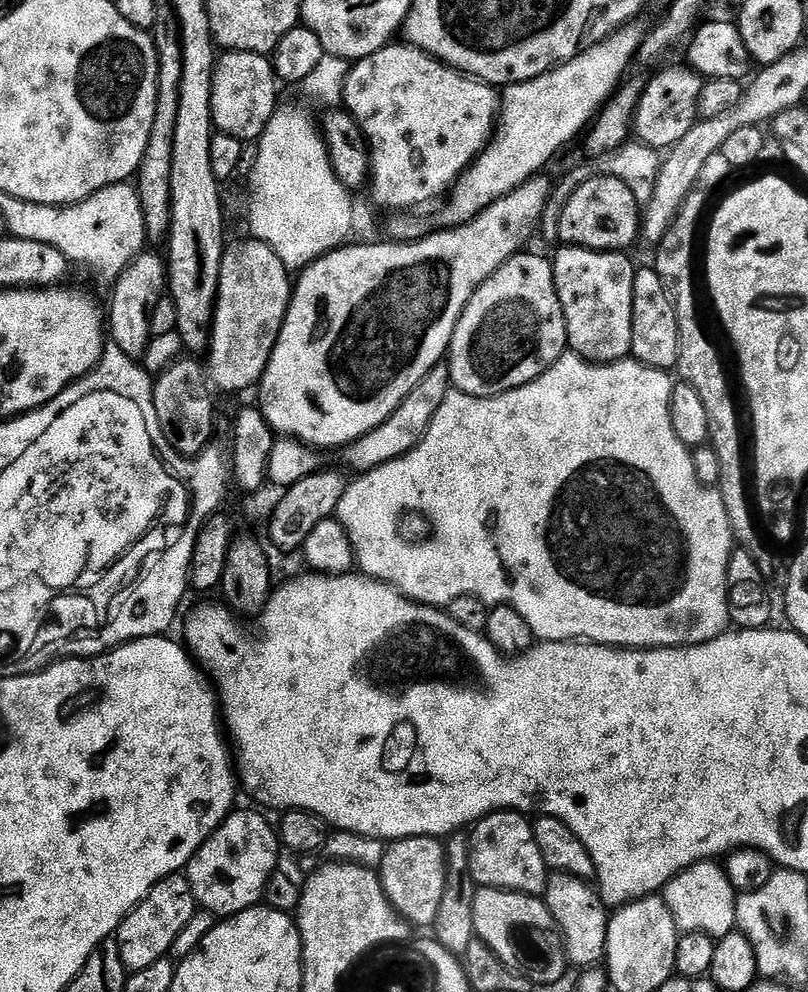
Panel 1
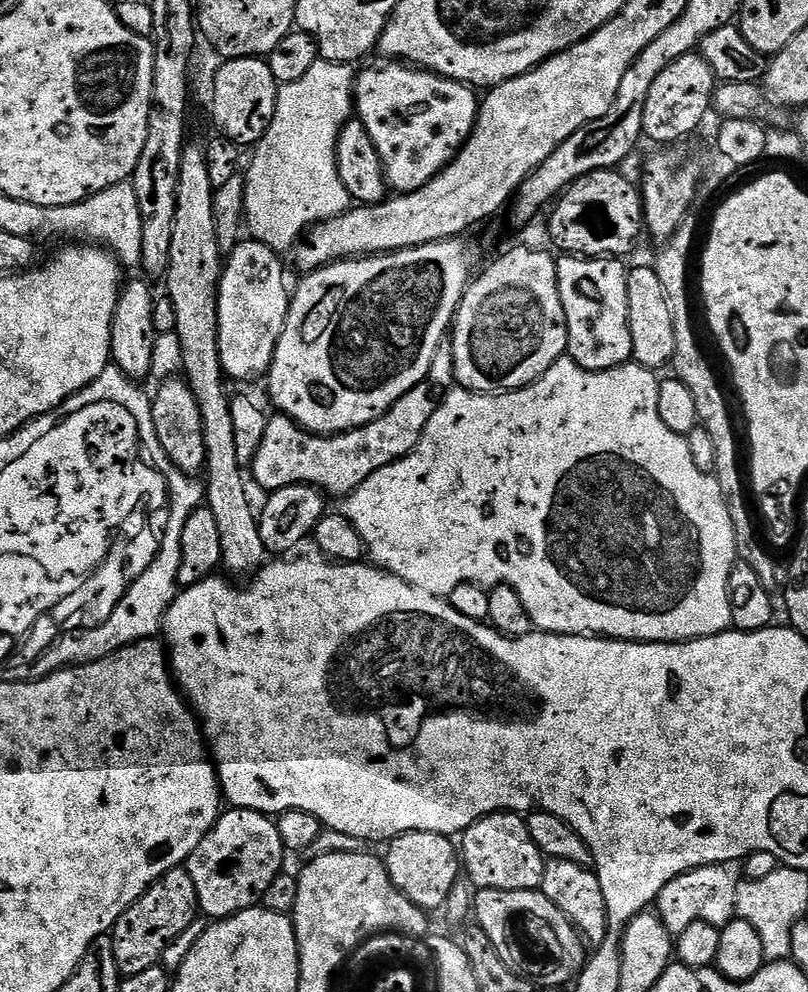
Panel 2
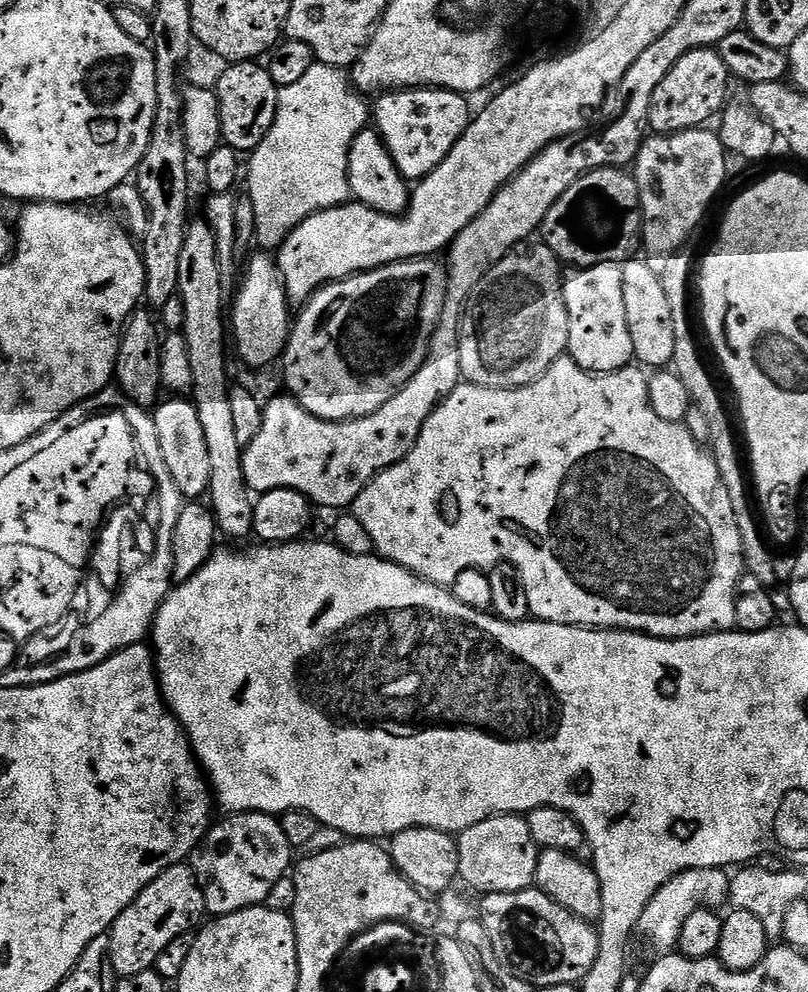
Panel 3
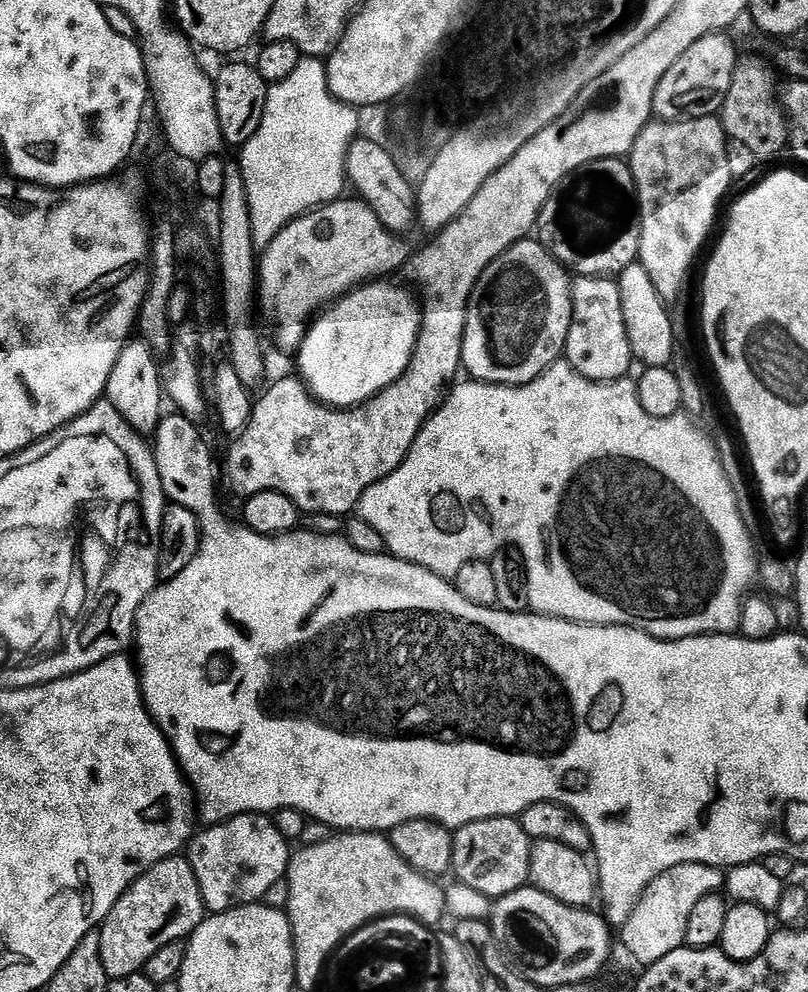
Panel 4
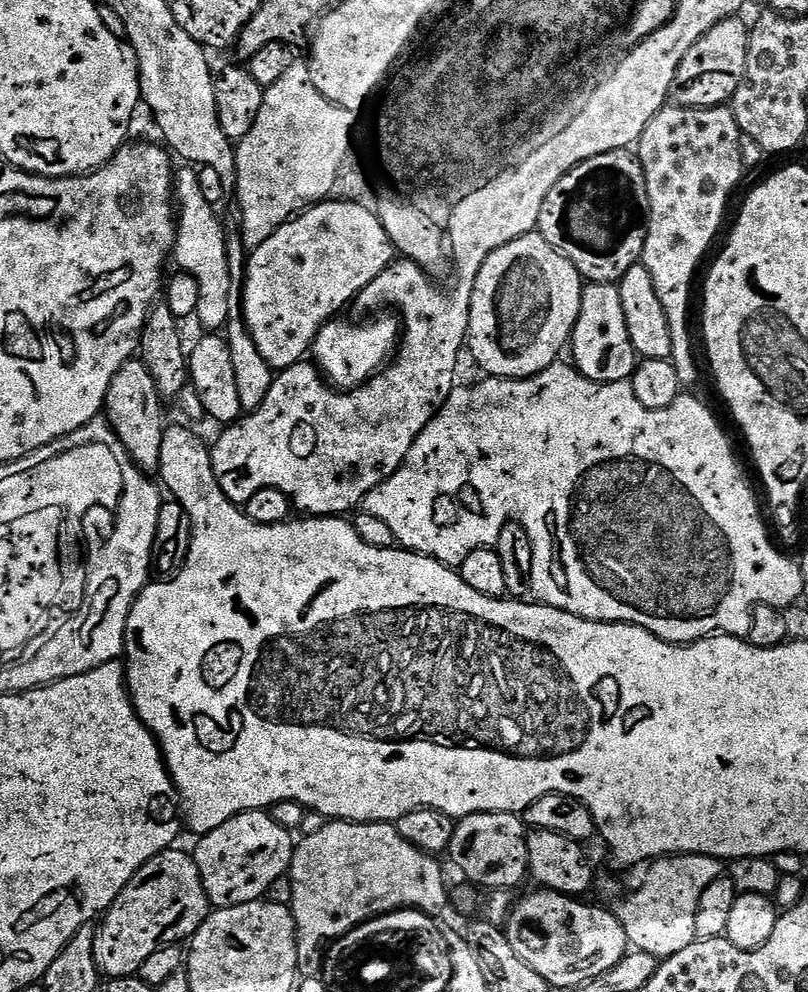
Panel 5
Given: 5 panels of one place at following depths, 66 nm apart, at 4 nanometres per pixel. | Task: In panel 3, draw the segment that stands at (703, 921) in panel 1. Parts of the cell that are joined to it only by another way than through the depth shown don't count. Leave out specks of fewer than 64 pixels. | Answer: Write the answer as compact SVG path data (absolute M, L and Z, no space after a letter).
M695 868L689 872L679 872L670 882L666 882L654 894L654 898L644 908L638 925L639 935L645 936L650 943L660 950L676 948L678 934L682 934L682 926L686 926L686 918L699 908L719 909L719 904L727 905L729 873L722 868Z

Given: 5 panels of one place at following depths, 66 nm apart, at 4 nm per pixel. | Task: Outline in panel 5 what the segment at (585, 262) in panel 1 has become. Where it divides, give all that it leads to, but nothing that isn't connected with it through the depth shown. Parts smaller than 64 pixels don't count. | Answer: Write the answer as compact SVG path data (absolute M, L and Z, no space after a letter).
M585 283L580 317L572 331L571 352L571 363L576 371L582 373L587 380L593 380L599 384L622 382L623 380L631 381L638 363L638 357L630 342L630 330L626 330L626 314L622 314L622 298L620 297L620 289L616 284Z

